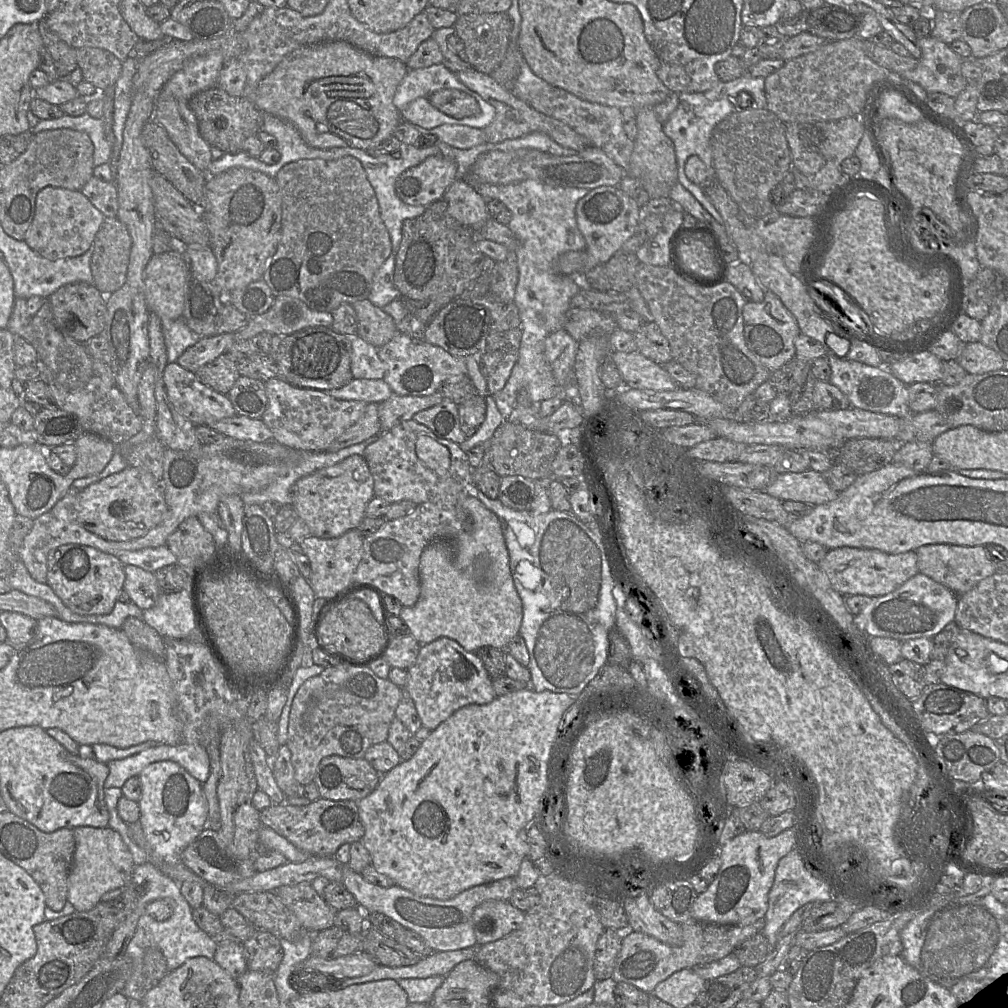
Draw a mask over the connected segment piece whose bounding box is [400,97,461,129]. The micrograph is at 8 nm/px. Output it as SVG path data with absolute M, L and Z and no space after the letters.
M426 97L415 99L400 113L402 120L410 122L416 127L425 129L435 128L442 124L461 125L459 119L440 112L430 104Z

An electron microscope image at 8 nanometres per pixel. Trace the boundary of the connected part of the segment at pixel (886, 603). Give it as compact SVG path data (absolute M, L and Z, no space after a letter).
M918 573L894 591L872 598L873 601L855 616L859 628L870 637L894 638L903 642L915 638L933 638L955 622L959 596L930 577Z

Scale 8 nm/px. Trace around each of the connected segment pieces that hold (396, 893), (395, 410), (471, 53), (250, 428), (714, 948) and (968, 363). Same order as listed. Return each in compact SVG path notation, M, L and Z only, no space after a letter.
M343 866L341 884L354 896L364 914L378 912L395 920L404 928L419 934L434 952L456 951L478 946L472 920L474 909L487 900L509 901L518 888L515 877L508 877L471 887L454 898L439 900L417 896L396 885L388 888L373 885L348 866Z
M440 391L427 396L406 396L393 393L387 400L378 403L381 433L388 431L400 422L412 419L416 413L422 410L438 405L444 399Z
M462 13L453 27L464 43L464 59L474 70L491 75L504 60L509 47L513 23L508 13Z
M234 415L215 422L211 428L224 436L239 440L251 440L254 442L273 440L271 430L264 424L261 418L251 419L245 416Z
M764 918L745 926L690 920L690 922L681 924L682 944L679 946L666 944L647 934L633 931L631 928L619 928L625 929L625 937L622 939L622 946L615 963L612 979L616 983L632 984L651 994L660 982L673 973L684 968L691 969L698 965L717 961L733 953L735 948L745 940L762 932L764 926Z
M981 342L966 343L956 360L968 374L984 374L1001 370L1005 362L996 351Z

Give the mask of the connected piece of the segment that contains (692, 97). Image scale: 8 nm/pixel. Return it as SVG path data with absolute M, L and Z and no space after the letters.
M746 72L741 77L724 82L720 81L714 88L699 93L680 93L679 104L668 121L663 124L664 133L673 141L676 150L676 160L678 166L678 182L680 182L702 206L716 219L724 225L724 220L714 207L706 193L686 174L685 167L688 159L696 155L706 165L708 175L716 178L713 154L710 145L710 138L714 127L728 115L740 112L744 109L752 108L767 109L765 93L765 78L752 77Z

